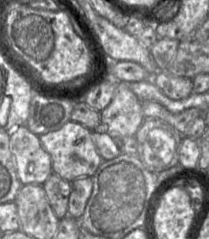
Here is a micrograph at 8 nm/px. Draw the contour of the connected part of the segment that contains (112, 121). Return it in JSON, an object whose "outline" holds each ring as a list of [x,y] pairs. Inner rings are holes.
{"outline":[[[117,82],[112,100],[100,112],[102,127],[115,138],[132,137],[144,119],[141,101],[126,82]]]}

